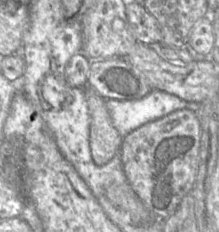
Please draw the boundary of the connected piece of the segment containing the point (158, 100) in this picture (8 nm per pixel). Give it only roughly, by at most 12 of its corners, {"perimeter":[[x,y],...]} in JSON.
{"perimeter":[[153,89],[136,100],[106,99],[114,127],[124,138],[176,110],[198,112],[187,102]]}

